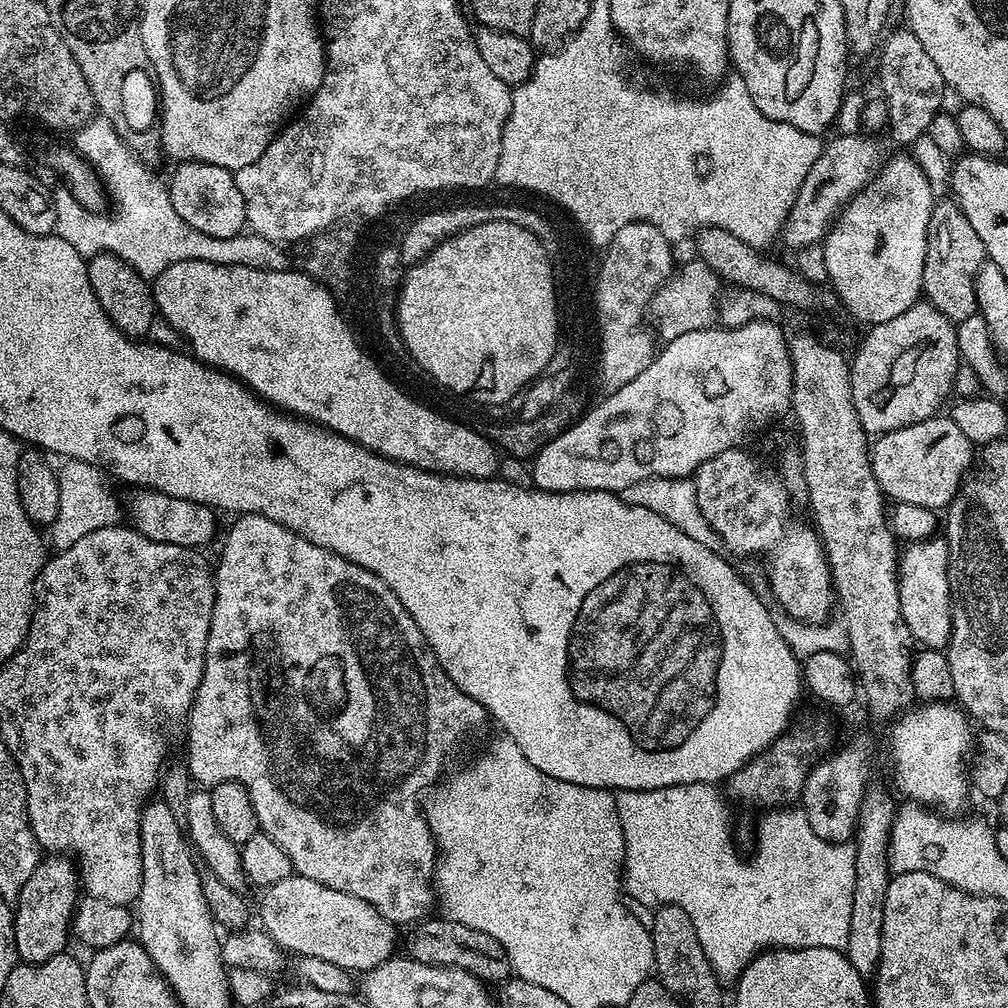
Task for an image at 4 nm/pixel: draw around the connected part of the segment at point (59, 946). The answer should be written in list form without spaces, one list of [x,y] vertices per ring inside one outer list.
[[[52,854],[41,859],[34,874],[26,878],[26,886],[22,886],[20,899],[14,904],[14,942],[16,955],[23,963],[41,964],[67,949],[64,947],[70,941],[72,916],[81,892],[77,865],[67,855]]]

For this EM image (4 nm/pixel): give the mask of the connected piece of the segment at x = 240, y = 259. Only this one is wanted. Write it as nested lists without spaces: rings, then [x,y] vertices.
[[[96,118],[74,132],[75,151],[91,164],[100,177],[105,193],[110,197],[110,204],[116,207],[112,217],[89,212],[67,190],[61,190],[54,196],[55,235],[70,242],[70,246],[74,246],[80,256],[91,258],[102,252],[109,252],[110,255],[125,260],[139,276],[145,278],[155,278],[162,274],[162,270],[174,266],[174,262],[187,260],[267,268],[270,272],[283,272],[289,267],[289,253],[287,256],[284,253],[287,251],[281,245],[261,236],[241,234],[234,238],[210,238],[202,234],[202,230],[194,230],[194,226],[187,224],[178,210],[174,210],[172,194],[165,181],[163,184],[156,180],[151,173],[153,171],[139,161],[114,127],[113,123]]]

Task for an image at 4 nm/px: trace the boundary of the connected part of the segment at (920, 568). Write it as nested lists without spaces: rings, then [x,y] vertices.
[[[931,538],[918,540],[898,556],[898,598],[902,616],[910,630],[913,641],[921,649],[947,649],[952,633],[952,599],[948,585],[948,542],[947,539]]]

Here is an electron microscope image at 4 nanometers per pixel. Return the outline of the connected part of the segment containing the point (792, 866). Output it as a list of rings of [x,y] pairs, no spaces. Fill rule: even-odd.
[[[683,784],[682,786],[670,786],[669,788],[659,788],[658,790],[646,790],[645,792],[622,792],[615,793],[616,798],[616,813],[620,819],[622,826],[622,834],[624,835],[624,867],[622,869],[622,888],[629,897],[633,896],[640,904],[652,904],[651,906],[659,906],[661,904],[676,904],[682,910],[686,910],[686,914],[690,914],[690,922],[694,922],[694,931],[698,933],[698,942],[702,942],[702,950],[706,954],[706,958],[710,962],[710,966],[716,971],[717,981],[724,986],[735,985],[739,980],[740,975],[746,970],[746,966],[760,953],[769,951],[773,948],[839,948],[847,949],[848,946],[848,930],[847,927],[840,926],[836,928],[836,924],[832,921],[832,900],[841,910],[847,910],[852,907],[852,884],[854,881],[854,869],[856,866],[856,849],[851,843],[845,842],[842,844],[832,844],[828,840],[818,838],[818,834],[814,834],[814,826],[810,826],[808,815],[805,814],[803,807],[800,806],[780,806],[775,810],[768,810],[763,813],[764,817],[760,820],[760,829],[756,832],[756,853],[753,854],[752,860],[743,860],[736,853],[736,844],[732,841],[732,816],[728,813],[728,808],[724,805],[724,800],[720,797],[721,789],[715,784]]]

